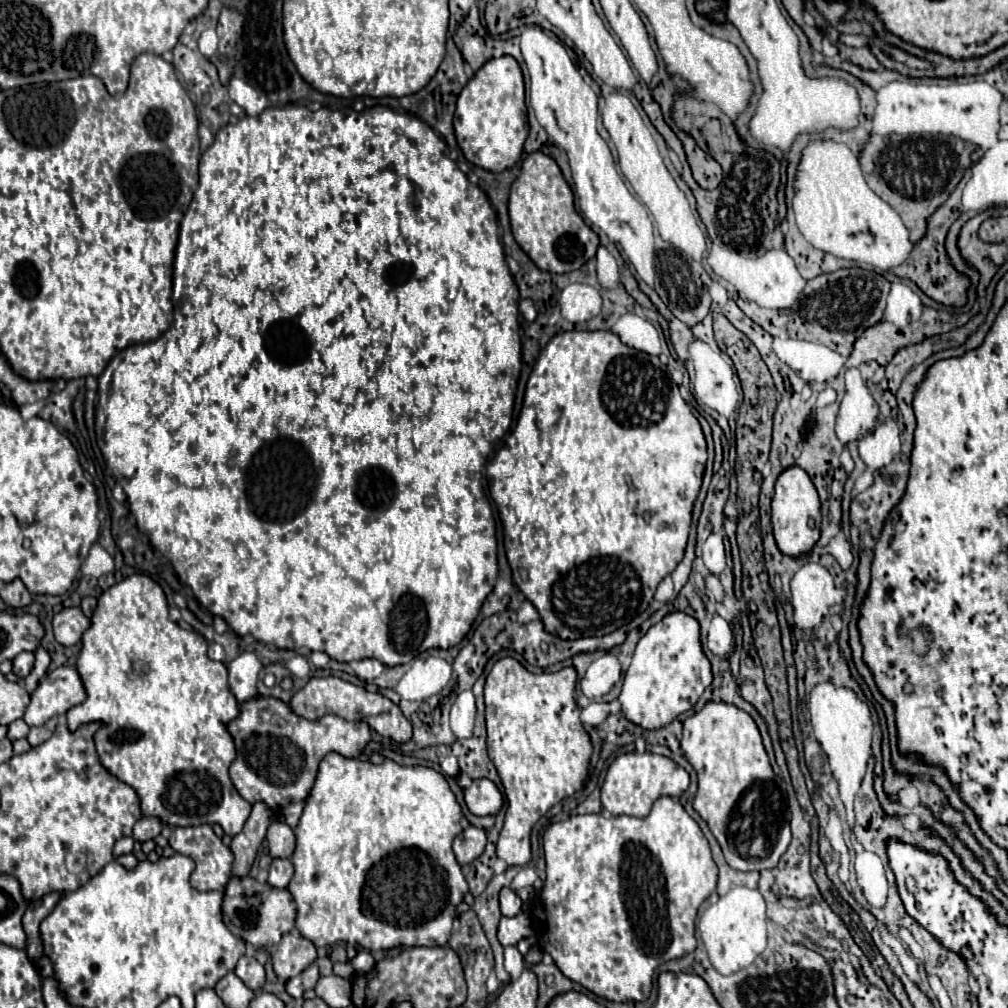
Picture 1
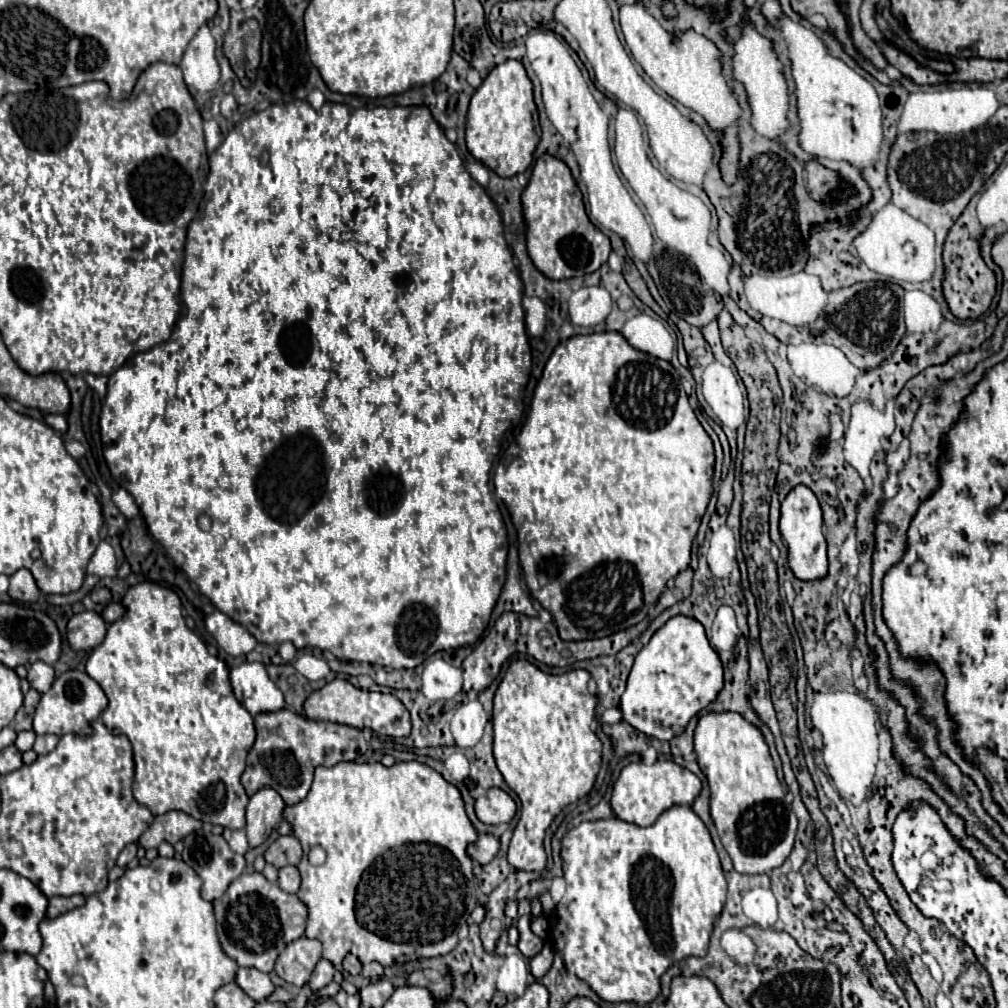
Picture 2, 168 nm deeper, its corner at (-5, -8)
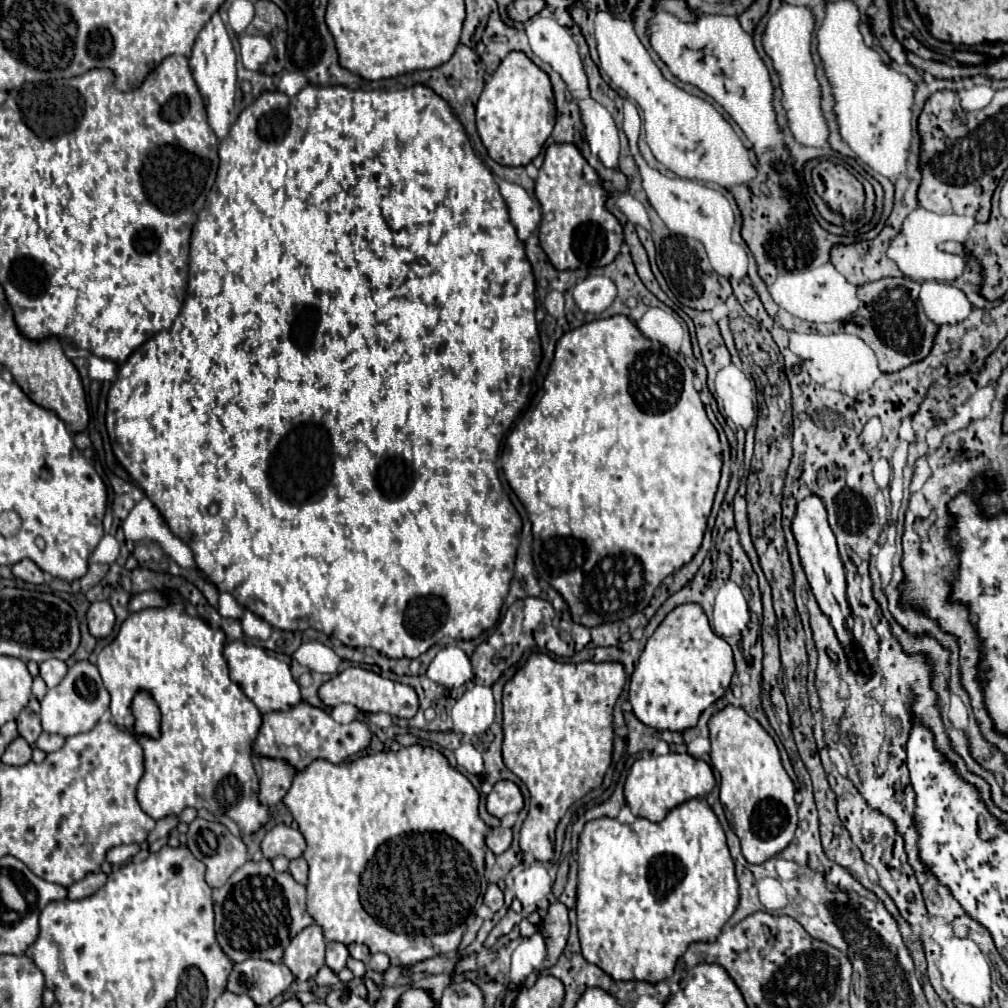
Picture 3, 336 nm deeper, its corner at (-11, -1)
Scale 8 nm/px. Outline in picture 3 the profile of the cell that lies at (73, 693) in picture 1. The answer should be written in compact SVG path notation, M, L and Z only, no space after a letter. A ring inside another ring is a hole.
M78 661L68 669L62 683L48 689L46 697L42 699L42 729L46 733L56 733L62 737L86 733L100 721L108 705L110 693L106 691L96 665L92 665L90 661Z

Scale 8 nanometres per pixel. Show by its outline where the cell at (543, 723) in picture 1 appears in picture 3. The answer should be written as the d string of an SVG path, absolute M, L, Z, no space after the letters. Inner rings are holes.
M532 653L528 657L528 661L518 669L518 673L504 685L502 695L502 728L503 728L503 744L502 744L502 757L503 762L512 773L516 773L528 787L530 791L530 809L528 809L528 817L520 829L520 849L524 853L532 853L538 861L550 861L554 851L554 829L558 825L558 821L562 819L562 815L568 811L568 807L578 801L580 797L584 797L586 793L590 793L592 789L598 789L602 785L602 779L604 779L604 773L606 769L610 767L612 763L612 743L614 743L614 721L612 721L612 709L614 709L614 703L616 699L620 697L622 693L622 687L626 683L626 673L624 673L624 667L622 663L594 663L594 661L582 661L582 663L560 663L560 661L554 661L550 659L548 655L544 653Z

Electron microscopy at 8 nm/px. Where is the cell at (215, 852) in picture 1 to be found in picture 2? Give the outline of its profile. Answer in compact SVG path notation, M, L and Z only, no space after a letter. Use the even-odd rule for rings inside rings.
M202 830L184 838L182 860L190 868L194 868L196 874L202 878L202 898L208 902L218 900L228 890L230 882L234 882L234 878L238 878L244 872L244 856L230 850L228 842L222 836L214 836L214 834L206 836Z

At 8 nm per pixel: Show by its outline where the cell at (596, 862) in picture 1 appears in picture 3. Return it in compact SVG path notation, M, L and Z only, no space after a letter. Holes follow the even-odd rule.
M690 799L678 807L674 807L668 817L662 823L652 823L648 819L636 819L632 825L622 825L616 819L596 819L586 823L582 835L580 835L580 845L578 845L578 935L580 935L580 945L584 951L584 959L588 963L598 965L604 973L608 973L616 981L630 981L632 977L638 981L662 981L666 977L672 977L674 963L684 955L690 943L694 941L704 941L712 943L720 931L722 925L732 917L734 909L738 905L738 881L734 875L734 861L730 857L728 845L726 845L726 835L724 829L714 815L714 811L704 803L704 799Z

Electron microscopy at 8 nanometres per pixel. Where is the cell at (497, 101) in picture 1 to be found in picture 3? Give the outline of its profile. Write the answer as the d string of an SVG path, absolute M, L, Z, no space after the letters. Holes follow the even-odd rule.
M512 51L502 59L492 79L486 83L476 103L476 125L488 155L508 167L528 165L540 151L552 133L556 117L554 91L550 77L536 63L532 63L522 51Z

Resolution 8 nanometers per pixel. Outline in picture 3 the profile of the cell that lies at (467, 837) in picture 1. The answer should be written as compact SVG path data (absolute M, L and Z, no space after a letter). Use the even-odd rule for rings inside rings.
M496 827L496 829L492 829L492 831L488 833L488 837L486 837L486 845L488 845L496 855L504 853L504 851L510 847L510 843L512 843L512 829L508 829L508 827Z

